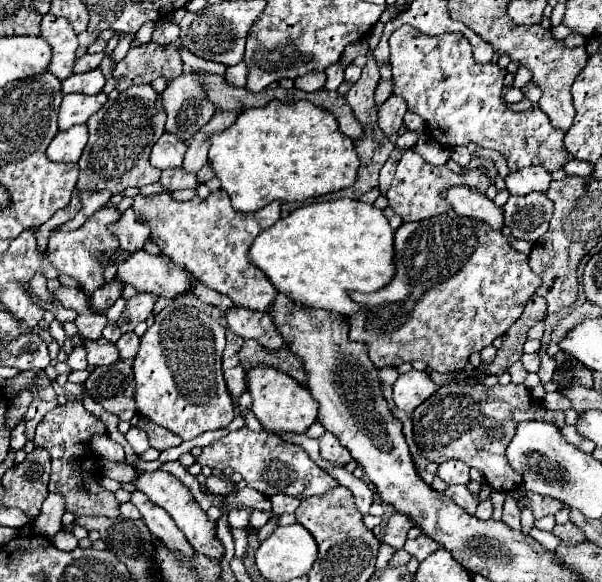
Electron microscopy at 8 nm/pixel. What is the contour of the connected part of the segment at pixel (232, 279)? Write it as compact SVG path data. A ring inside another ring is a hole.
M214 190L214 192L210 192L208 200L200 200L196 196L188 202L178 202L170 194L136 196L132 208L134 208L134 212L144 212L146 226L152 228L152 240L158 242L158 246L162 248L162 254L168 256L172 262L184 266L196 280L200 280L208 288L214 288L216 292L222 292L232 302L236 302L236 306L258 310L258 312L266 312L270 308L270 304L276 298L276 288L266 280L266 276L262 276L262 272L258 272L258 268L254 268L254 264L250 264L248 250L250 250L250 244L254 242L254 238L262 230L270 228L272 224L276 224L280 220L280 202L272 202L266 208L260 208L258 212L242 214L232 208L226 192Z

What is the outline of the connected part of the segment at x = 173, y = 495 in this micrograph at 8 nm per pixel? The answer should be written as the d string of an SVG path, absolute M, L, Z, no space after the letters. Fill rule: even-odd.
M156 470L156 472L142 472L138 474L138 480L134 480L134 486L144 492L154 504L158 504L160 508L164 508L172 520L178 524L178 528L184 532L184 536L188 538L190 546L198 552L198 554L204 554L206 558L214 560L214 562L220 562L222 556L224 556L224 546L222 542L218 540L216 536L216 522L208 520L206 512L196 504L196 500L192 498L190 490L172 474L168 472L162 472L162 470Z

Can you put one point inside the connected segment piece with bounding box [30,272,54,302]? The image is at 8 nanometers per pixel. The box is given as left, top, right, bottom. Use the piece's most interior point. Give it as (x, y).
(38, 282)

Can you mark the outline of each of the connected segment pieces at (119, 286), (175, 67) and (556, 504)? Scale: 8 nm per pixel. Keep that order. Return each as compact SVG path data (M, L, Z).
M114 278L112 282L106 282L102 288L98 288L94 294L92 294L92 298L90 298L90 308L94 310L94 312L98 312L98 310L104 310L104 308L110 308L120 296L122 296L122 290L124 290L124 284L122 284L122 280L118 280L118 278Z
M180 40L162 46L148 42L138 48L130 48L126 58L116 64L114 80L116 90L124 90L132 84L150 84L158 76L172 80L184 72L180 58Z
M526 494L526 502L532 506L536 518L556 514L560 508L564 508L564 504L560 500L554 500L554 498L542 496L542 494Z

